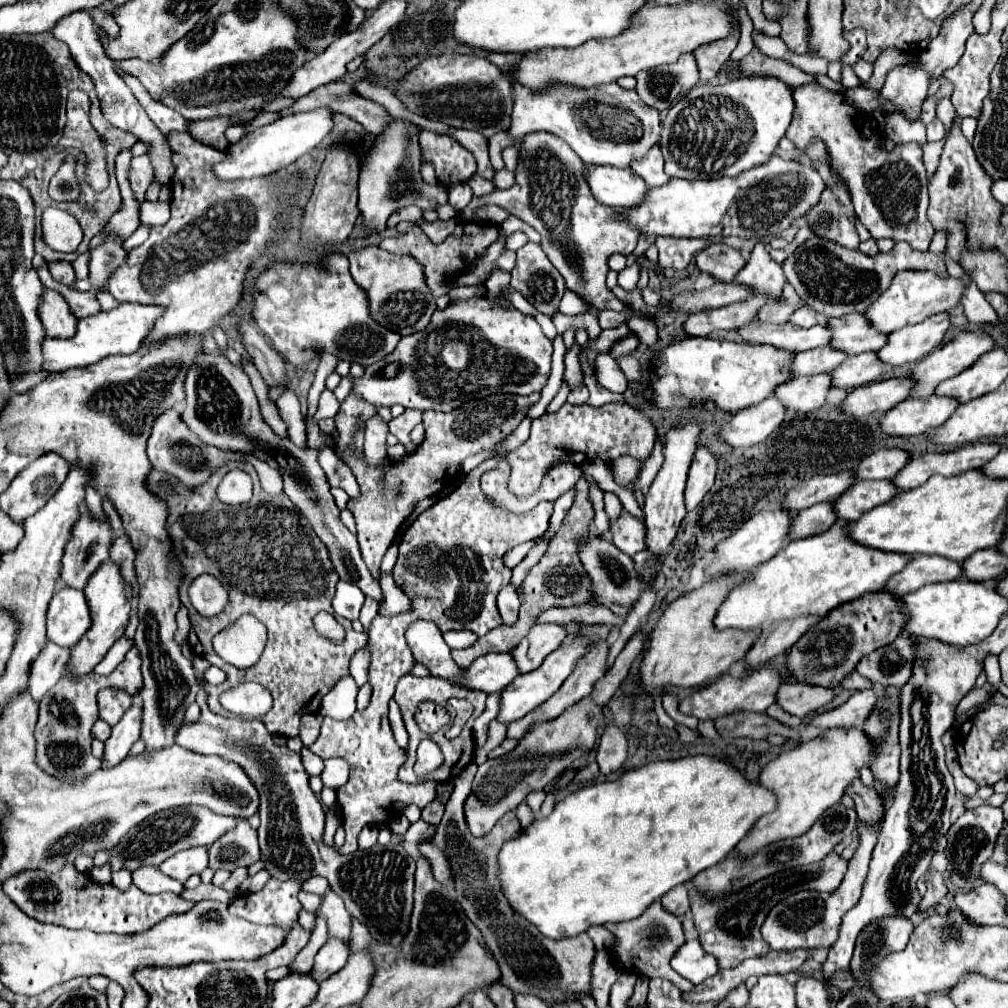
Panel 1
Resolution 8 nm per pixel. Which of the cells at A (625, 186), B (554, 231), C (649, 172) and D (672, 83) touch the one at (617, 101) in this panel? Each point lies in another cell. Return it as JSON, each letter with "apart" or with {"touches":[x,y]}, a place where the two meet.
{"A":{"touches":[606,164]},"B":{"touches":[560,140]},"C":{"touches":[641,154]},"D":{"touches":[644,101]}}

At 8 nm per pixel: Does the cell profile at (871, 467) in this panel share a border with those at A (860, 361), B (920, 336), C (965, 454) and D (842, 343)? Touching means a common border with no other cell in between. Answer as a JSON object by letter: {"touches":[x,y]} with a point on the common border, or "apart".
{"A":"apart","B":"apart","C":{"touches":[900,469]},"D":"apart"}

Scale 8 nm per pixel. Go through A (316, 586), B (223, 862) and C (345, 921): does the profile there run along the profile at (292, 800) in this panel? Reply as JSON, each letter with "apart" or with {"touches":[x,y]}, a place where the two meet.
{"A":{"touches":[209,706]},"B":{"touches":[258,844]},"C":{"touches":[343,902]}}

